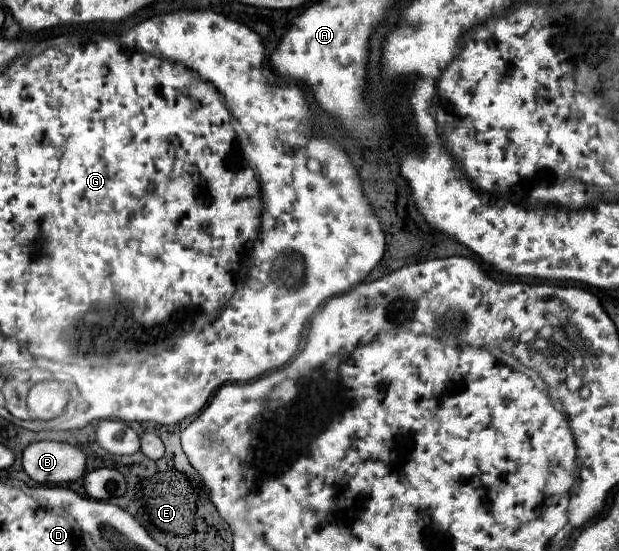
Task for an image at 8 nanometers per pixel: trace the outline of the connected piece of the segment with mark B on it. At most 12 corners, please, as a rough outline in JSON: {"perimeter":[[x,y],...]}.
{"perimeter":[[35,442],[23,470],[37,484],[75,482],[85,454],[63,442]]}

